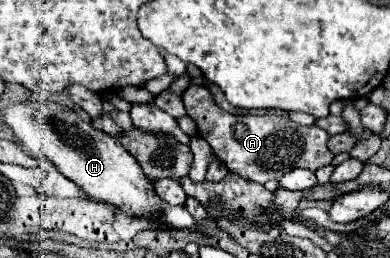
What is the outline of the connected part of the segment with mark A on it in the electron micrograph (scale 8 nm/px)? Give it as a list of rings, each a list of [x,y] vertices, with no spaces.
[[[188,86],[182,94],[186,114],[196,122],[198,134],[210,144],[212,152],[226,164],[226,168],[248,182],[266,184],[268,180],[280,180],[294,168],[306,168],[316,172],[328,166],[334,154],[328,150],[328,132],[318,126],[296,126],[290,118],[278,114],[266,116],[234,116],[214,104],[212,94],[204,86]]]

